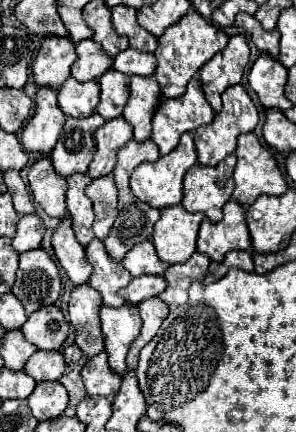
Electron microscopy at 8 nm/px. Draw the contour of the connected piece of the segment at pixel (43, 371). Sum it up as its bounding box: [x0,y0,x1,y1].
[24,350,64,382]

